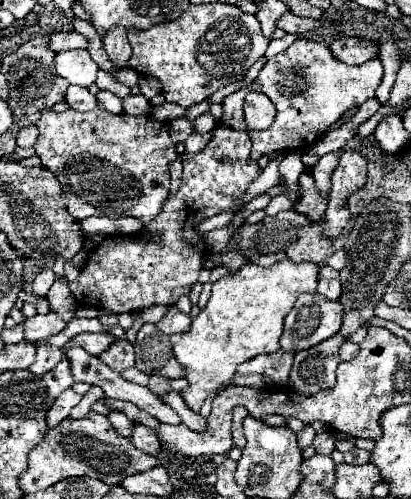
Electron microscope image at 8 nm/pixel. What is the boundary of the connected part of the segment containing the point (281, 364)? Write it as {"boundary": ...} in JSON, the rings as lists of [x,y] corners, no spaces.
{"boundary":[[[274,351],[274,353],[268,353],[268,355],[258,355],[242,365],[238,365],[238,375],[252,375],[252,373],[258,373],[258,375],[266,375],[270,377],[274,383],[282,385],[286,383],[288,379],[288,373],[290,373],[290,367],[292,367],[292,357],[294,353],[288,353],[288,351]]]}

